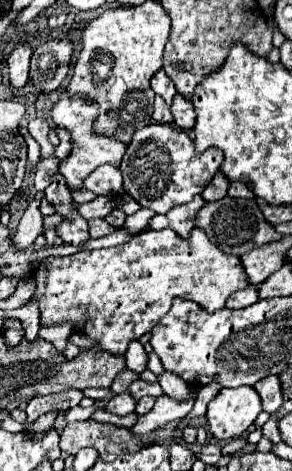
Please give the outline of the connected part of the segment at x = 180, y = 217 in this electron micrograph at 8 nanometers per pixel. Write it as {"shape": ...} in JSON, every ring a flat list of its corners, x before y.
{"shape":[[196,195,188,205,182,205,174,211,170,211,168,215,156,215,152,221,150,221,150,229,174,229,180,237,188,237,190,231,194,229,194,219,196,219,196,213,200,211,200,207,204,205,206,201,202,199,202,195]]}

